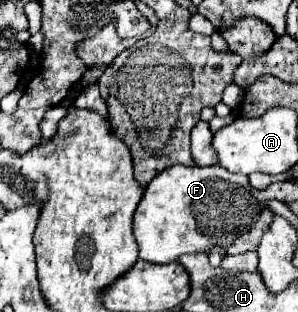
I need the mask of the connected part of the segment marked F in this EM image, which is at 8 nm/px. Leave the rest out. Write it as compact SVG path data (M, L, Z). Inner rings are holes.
M219 165L169 167L169 171L163 171L149 183L145 197L135 211L133 231L139 243L139 257L149 263L171 263L183 253L211 253L211 249L217 245L229 247L241 233L249 231L261 211L263 203L257 199L255 187L249 185L249 179L245 175L233 175Z

